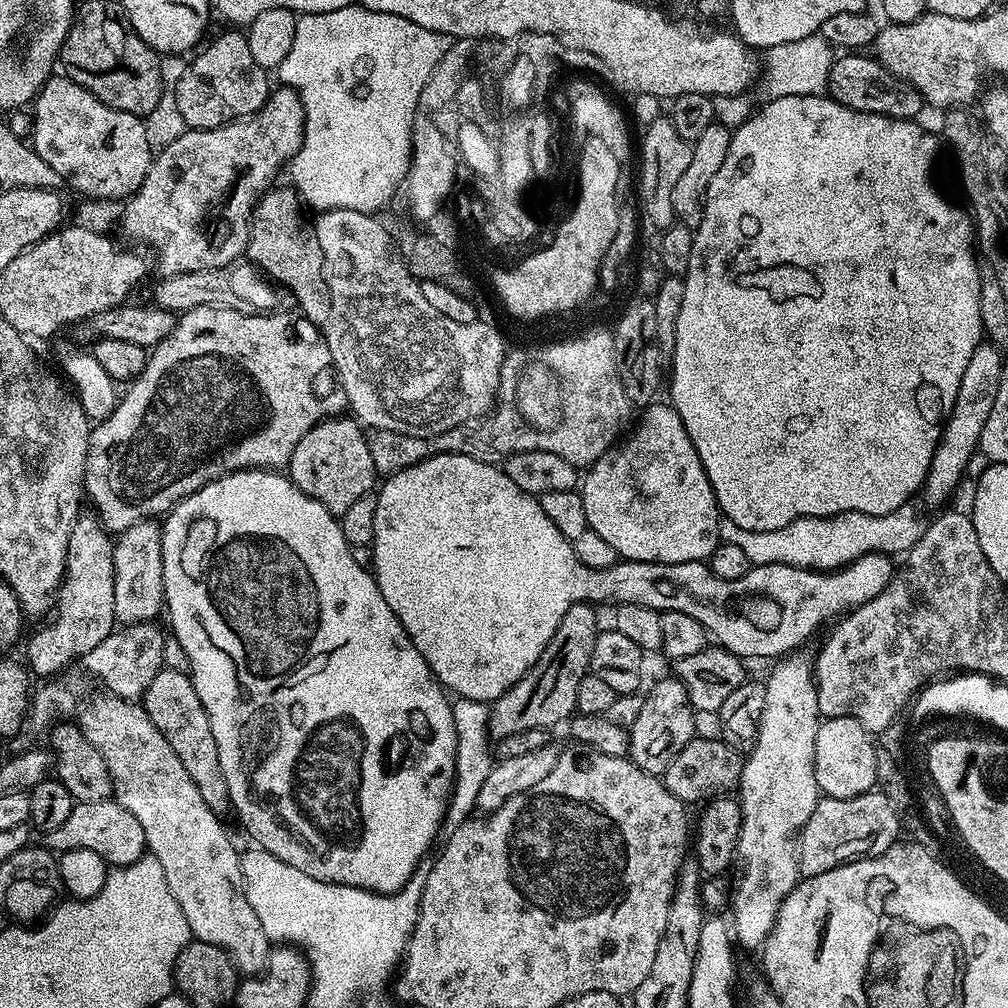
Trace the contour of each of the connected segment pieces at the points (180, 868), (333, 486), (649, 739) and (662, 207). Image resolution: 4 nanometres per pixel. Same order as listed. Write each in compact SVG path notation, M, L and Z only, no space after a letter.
M100 694L97 700L87 704L88 701L78 712L80 732L86 742L90 742L90 746L94 746L98 754L102 754L106 770L110 770L114 799L123 808L130 810L134 818L138 818L142 834L146 834L147 851L162 866L162 874L166 874L166 886L170 886L174 902L182 906L182 914L186 914L186 922L193 937L227 952L237 973L248 978L263 973L268 964L270 941L244 893L240 865L242 856L241 853L236 853L236 848L220 821L223 819L217 812L210 810L210 806L206 806L202 794L198 794L198 786L194 786L190 774L186 774L186 766L182 766L178 754L174 754L170 742L162 738L162 730L154 726L143 703L123 700L111 694Z
M344 414L318 421L308 433L303 435L294 449L293 456L288 459L286 472L307 496L322 502L322 506L326 506L326 510L330 510L337 518L346 514L346 510L350 510L350 506L354 506L358 498L369 495L378 484L378 473L374 466L374 458L370 458L370 446L365 429L355 419Z
M668 674L665 680L660 680L649 692L643 693L642 710L628 734L627 759L636 764L644 772L652 776L660 776L664 768L697 735L697 713L688 703L686 686L676 679L675 675Z
M658 118L643 129L644 141L640 144L640 204L648 215L648 220L657 230L671 228L676 215L670 203L678 178L690 166L692 146L675 129L671 118Z

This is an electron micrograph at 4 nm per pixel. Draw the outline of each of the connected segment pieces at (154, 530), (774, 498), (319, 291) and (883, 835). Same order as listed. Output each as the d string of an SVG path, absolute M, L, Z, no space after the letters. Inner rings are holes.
M155 519L143 520L134 526L130 526L126 531L119 533L115 537L112 546L112 557L114 558L114 614L117 621L121 625L129 626L131 624L146 624L157 619L156 615L161 615L162 609L165 607L166 601L164 598L164 579L162 578L162 534L160 533L161 525Z
M825 94L823 96L777 96L767 101L764 109L753 111L752 115L733 131L730 150L726 154L726 162L718 174L714 174L714 182L704 195L704 213L702 222L694 230L694 250L690 250L690 266L682 278L686 291L682 298L682 310L678 310L678 326L674 330L674 354L670 357L672 377L666 380L666 396L672 409L682 418L682 426L686 426L686 434L690 434L690 442L694 442L694 450L698 450L698 458L706 470L706 478L716 495L717 506L723 519L734 522L734 526L742 526L742 530L765 532L778 530L798 518L811 516L837 516L843 512L861 512L862 514L890 514L894 510L905 507L912 495L925 487L928 471L932 465L932 456L940 441L941 425L952 411L958 398L958 390L962 386L962 374L974 350L982 342L984 327L982 314L978 310L978 290L980 289L980 267L978 256L974 251L974 221L963 207L951 204L936 189L932 181L932 167L936 164L936 140L915 119L895 120L882 114L859 112Z
M273 187L260 197L253 208L246 233L246 256L269 280L286 290L291 299L292 296L296 299L309 325L324 326L332 313L332 299L328 283L324 280L322 246L318 246L315 227L304 217L305 209L295 187L287 187Z
M879 790L845 800L824 796L816 801L814 814L810 814L806 826L800 831L798 855L801 877L826 874L826 870L834 870L852 860L882 854L889 846L897 843L900 822L901 817Z

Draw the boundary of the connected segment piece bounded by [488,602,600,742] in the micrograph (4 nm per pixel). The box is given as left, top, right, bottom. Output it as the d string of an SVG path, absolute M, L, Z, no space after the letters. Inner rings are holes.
M588 602L570 606L538 662L506 694L491 703L488 733L493 741L499 742L523 730L551 729L550 726L564 719L567 721L575 713L578 685L584 675L589 673L594 642L600 633L595 611L597 609Z

